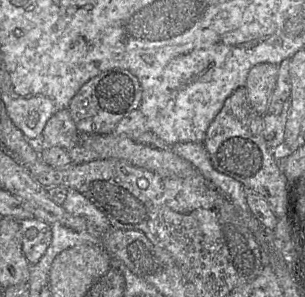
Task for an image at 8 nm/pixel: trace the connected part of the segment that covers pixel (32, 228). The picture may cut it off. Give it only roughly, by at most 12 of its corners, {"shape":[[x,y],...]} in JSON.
{"shape":[[22,220],[22,252],[35,265],[50,245],[50,225]]}

